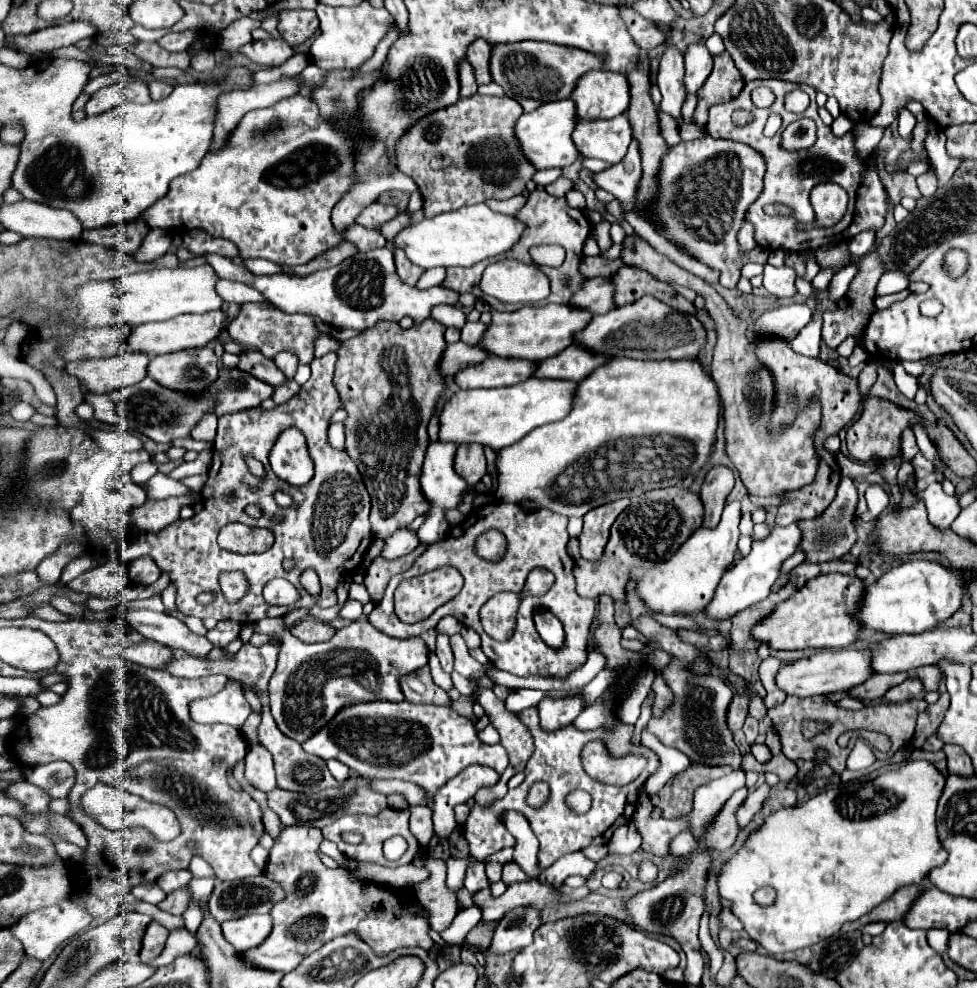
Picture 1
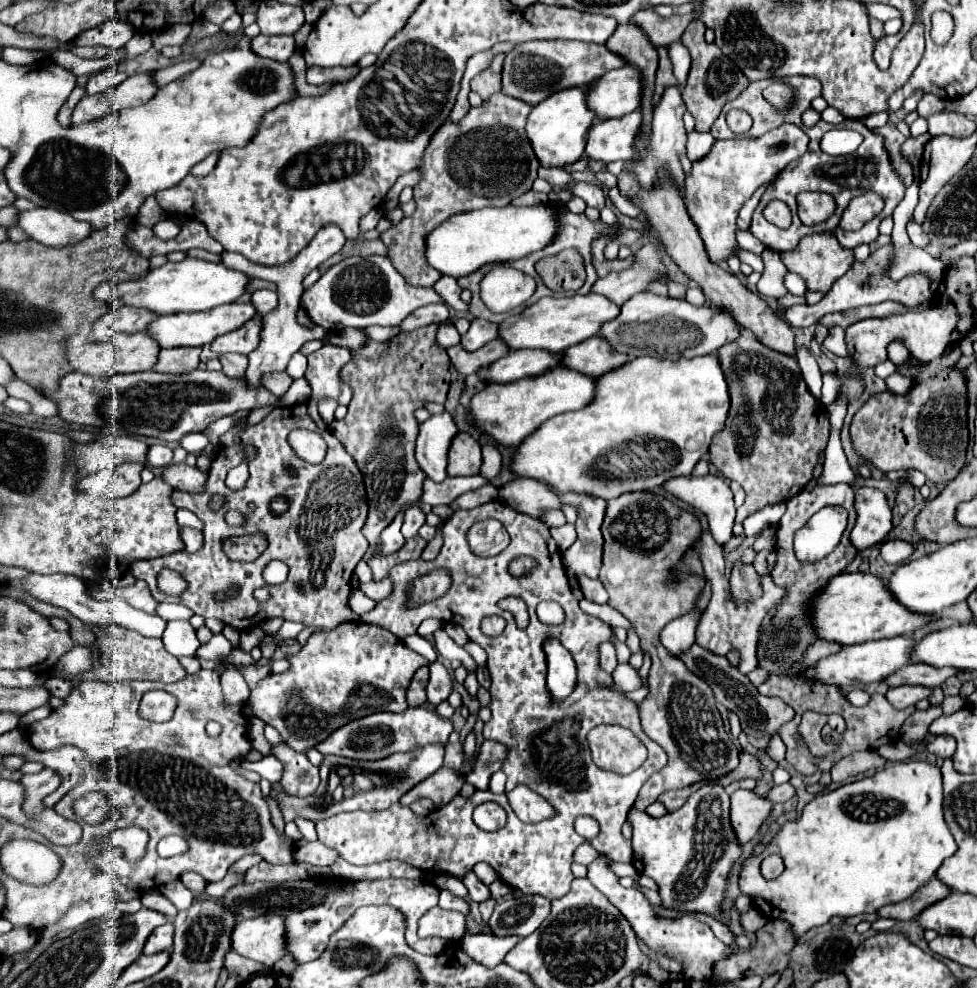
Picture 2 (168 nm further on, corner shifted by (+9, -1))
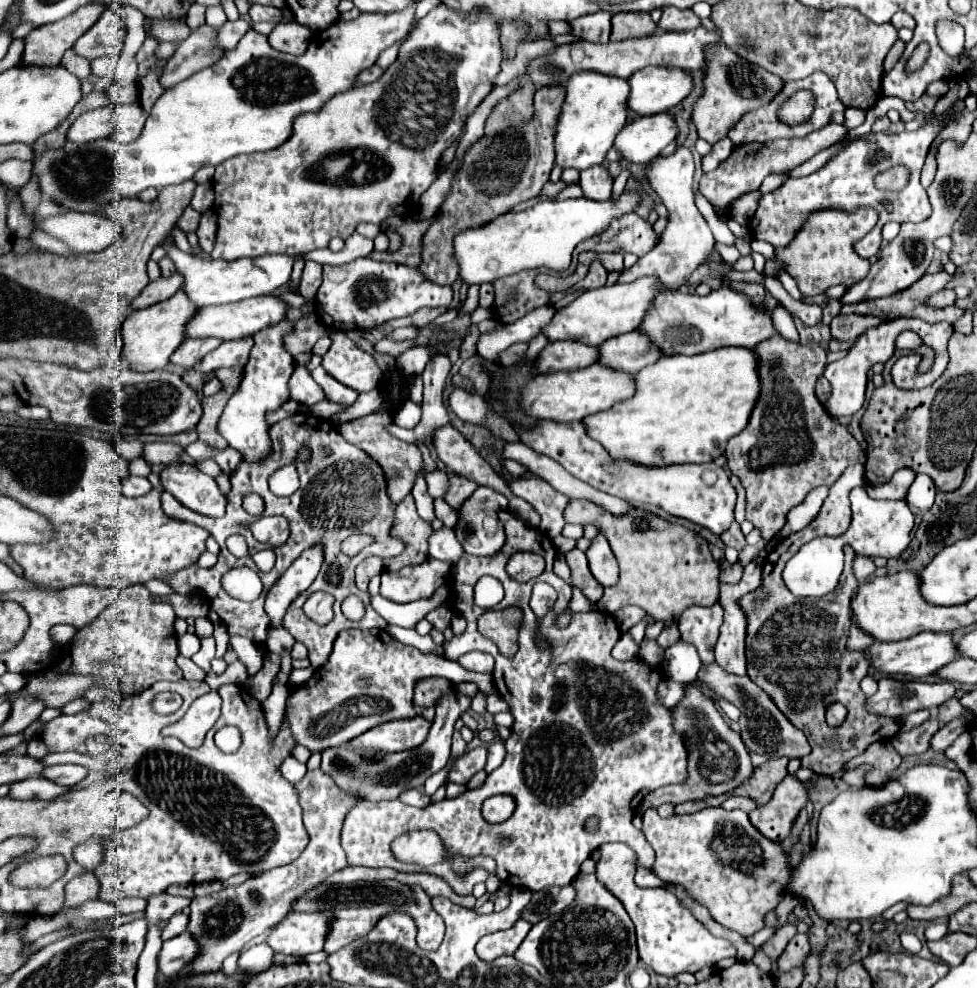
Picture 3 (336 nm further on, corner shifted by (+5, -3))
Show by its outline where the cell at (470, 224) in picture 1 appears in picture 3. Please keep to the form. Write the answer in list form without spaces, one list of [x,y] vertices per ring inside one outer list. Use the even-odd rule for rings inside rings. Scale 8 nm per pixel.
[[[623,191],[615,201],[593,201],[587,197],[567,201],[543,201],[523,213],[505,213],[485,225],[485,229],[467,229],[455,237],[455,257],[459,261],[461,279],[469,285],[491,283],[505,275],[515,275],[525,269],[547,267],[565,271],[571,263],[571,253],[577,243],[603,233],[611,221],[633,213],[641,203],[637,191]]]

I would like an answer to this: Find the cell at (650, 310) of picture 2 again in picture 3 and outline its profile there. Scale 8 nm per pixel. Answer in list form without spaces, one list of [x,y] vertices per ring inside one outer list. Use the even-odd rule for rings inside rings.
[[[731,287],[711,291],[705,297],[685,295],[685,293],[679,293],[679,291],[659,295],[655,299],[655,307],[645,315],[639,329],[643,329],[643,333],[647,333],[655,341],[655,345],[661,345],[665,355],[675,355],[675,353],[693,355],[693,353],[703,353],[703,351],[711,351],[711,349],[731,347],[731,345],[733,347],[755,347],[761,341],[775,335],[771,313],[767,309],[759,309],[747,295],[737,293]]]

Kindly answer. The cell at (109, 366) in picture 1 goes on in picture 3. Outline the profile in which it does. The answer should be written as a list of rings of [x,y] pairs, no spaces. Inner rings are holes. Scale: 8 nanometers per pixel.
[[[179,289],[171,299],[165,299],[157,305],[133,311],[123,325],[123,339],[125,339],[123,353],[129,359],[129,369],[133,371],[165,369],[169,365],[171,353],[183,343],[187,323],[195,317],[197,311],[199,307],[193,301],[189,301],[183,289]]]

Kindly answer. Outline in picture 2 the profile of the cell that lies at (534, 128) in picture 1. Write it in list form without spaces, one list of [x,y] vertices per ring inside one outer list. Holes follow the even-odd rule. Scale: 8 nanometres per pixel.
[[[579,87],[563,89],[535,105],[527,117],[525,131],[541,167],[563,167],[579,161],[585,153],[585,135],[593,119],[595,115],[585,105],[585,89]]]

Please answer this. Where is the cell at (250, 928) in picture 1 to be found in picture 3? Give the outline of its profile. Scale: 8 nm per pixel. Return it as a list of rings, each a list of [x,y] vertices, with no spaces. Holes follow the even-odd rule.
[[[289,913],[265,939],[275,953],[309,955],[321,951],[331,929],[333,913]]]

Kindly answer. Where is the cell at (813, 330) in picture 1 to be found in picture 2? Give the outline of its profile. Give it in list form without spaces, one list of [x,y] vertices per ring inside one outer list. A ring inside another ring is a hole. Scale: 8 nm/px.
[[[805,345],[797,347],[797,361],[799,361],[799,367],[803,371],[803,377],[807,381],[809,391],[819,399],[821,397],[821,371],[817,367],[815,357],[811,355],[811,351]]]

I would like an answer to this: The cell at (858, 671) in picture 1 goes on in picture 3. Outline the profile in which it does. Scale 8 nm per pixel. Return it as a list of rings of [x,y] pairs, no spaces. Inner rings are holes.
[[[925,631],[925,633],[919,633],[911,639],[903,639],[903,641],[895,641],[895,643],[879,643],[877,641],[867,649],[869,661],[881,673],[885,673],[885,675],[911,675],[915,679],[937,673],[941,667],[951,663],[957,655],[959,655],[959,651],[957,651],[957,643],[953,641],[953,635],[951,633],[933,633],[933,631]]]

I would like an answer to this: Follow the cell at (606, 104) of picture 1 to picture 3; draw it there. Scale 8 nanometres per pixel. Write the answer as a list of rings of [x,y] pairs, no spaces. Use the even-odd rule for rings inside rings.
[[[643,67],[629,79],[631,111],[655,115],[673,109],[693,91],[693,77],[679,67]]]

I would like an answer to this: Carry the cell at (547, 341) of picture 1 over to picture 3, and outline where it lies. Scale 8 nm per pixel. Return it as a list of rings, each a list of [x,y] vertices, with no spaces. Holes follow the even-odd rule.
[[[641,277],[631,283],[615,283],[585,291],[573,303],[559,309],[543,333],[549,337],[549,341],[587,341],[589,345],[601,345],[611,337],[637,329],[643,315],[647,315],[655,297],[661,293],[665,291],[657,277]]]

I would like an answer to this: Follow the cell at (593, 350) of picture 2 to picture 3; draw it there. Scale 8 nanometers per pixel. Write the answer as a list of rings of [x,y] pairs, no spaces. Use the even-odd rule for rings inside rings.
[[[639,329],[613,337],[599,345],[599,349],[603,349],[603,361],[609,361],[615,369],[627,369],[627,373],[639,373],[663,357],[663,351]]]

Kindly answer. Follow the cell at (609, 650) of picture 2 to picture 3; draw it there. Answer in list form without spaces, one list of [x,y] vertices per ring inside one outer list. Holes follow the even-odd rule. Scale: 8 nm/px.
[[[625,631],[621,635],[621,641],[617,641],[617,645],[613,647],[613,655],[615,655],[617,659],[621,659],[621,661],[627,661],[627,659],[635,657],[637,653],[639,653],[639,645],[633,641],[631,633]]]

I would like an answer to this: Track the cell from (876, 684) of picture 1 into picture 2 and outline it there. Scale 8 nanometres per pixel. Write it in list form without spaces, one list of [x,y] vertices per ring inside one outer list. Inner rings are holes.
[[[909,663],[901,669],[895,671],[895,675],[889,675],[887,679],[883,679],[887,683],[887,687],[899,687],[899,685],[923,685],[923,687],[935,687],[941,685],[947,677],[957,675],[959,671],[951,671],[951,667],[943,667],[943,669],[935,669],[931,665],[923,665],[923,663]]]

